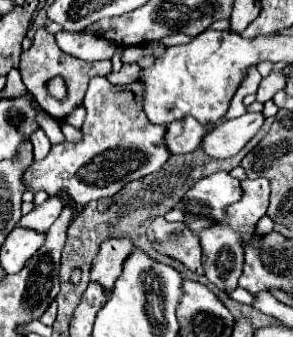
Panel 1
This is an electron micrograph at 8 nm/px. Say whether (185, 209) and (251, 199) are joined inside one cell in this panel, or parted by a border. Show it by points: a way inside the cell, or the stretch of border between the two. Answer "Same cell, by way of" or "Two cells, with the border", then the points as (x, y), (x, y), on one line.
Two cells, with the border (197, 233), (223, 218), (225, 209), (238, 202), (242, 197), (243, 192), (240, 181), (230, 173)

